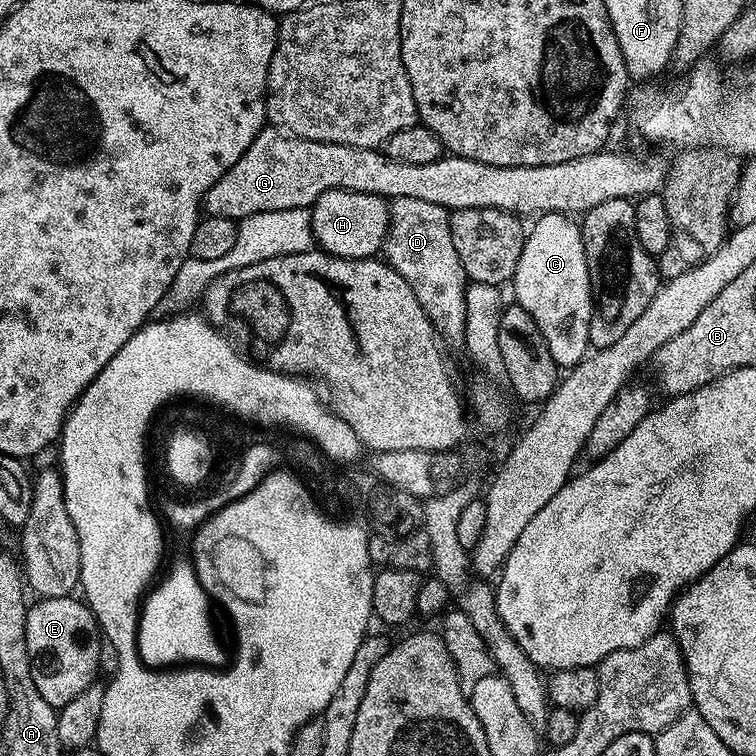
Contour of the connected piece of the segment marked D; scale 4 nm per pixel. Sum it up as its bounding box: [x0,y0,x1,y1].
[382,197,470,345]

